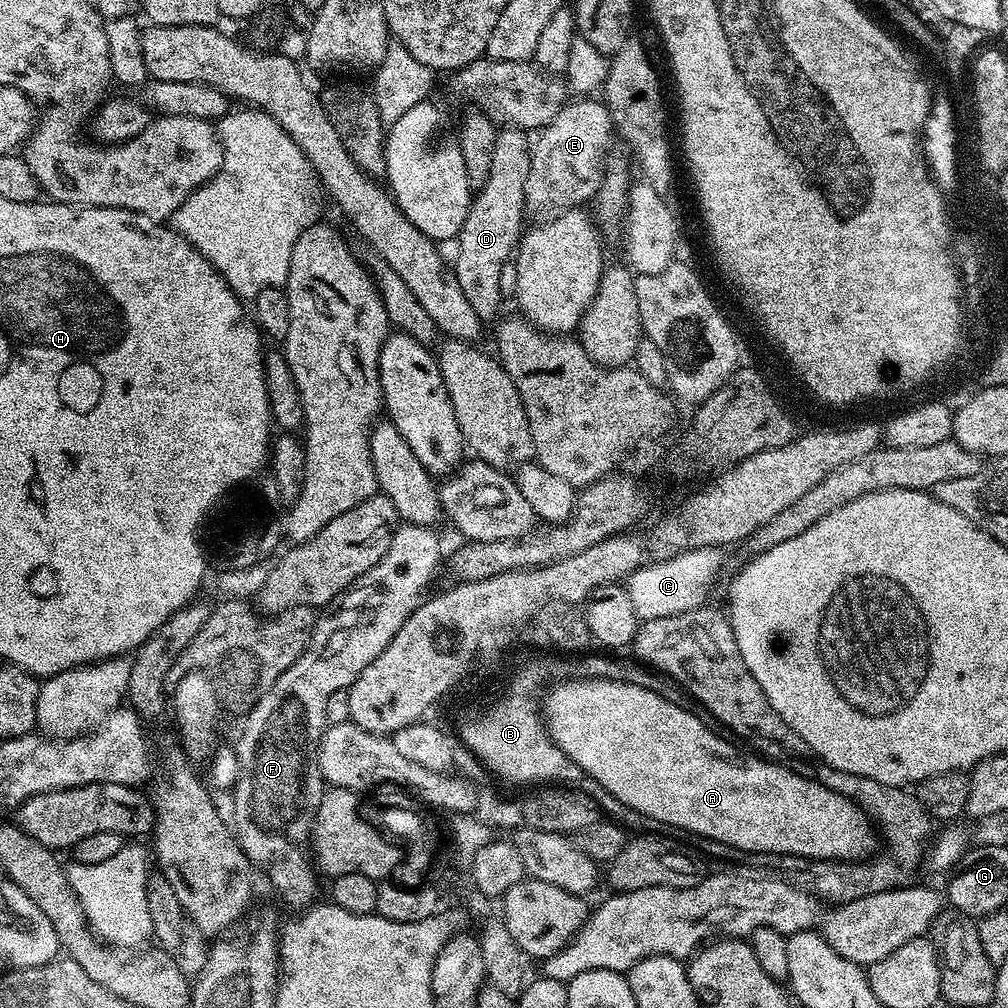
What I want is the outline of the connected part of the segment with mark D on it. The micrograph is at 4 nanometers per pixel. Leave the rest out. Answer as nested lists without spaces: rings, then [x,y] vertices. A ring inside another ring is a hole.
[[[511,126],[501,127],[497,131],[494,159],[490,161],[490,174],[486,174],[486,182],[471,197],[466,222],[462,222],[462,230],[454,244],[454,271],[458,278],[458,286],[462,286],[462,294],[466,294],[474,314],[478,314],[482,322],[492,319],[495,321],[501,315],[501,269],[504,263],[513,259],[522,229],[525,227],[525,185],[530,171],[532,149],[529,138],[527,140],[524,136],[527,135],[521,129]]]

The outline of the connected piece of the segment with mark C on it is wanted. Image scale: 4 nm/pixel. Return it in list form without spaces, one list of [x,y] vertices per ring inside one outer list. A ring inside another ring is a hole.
[[[692,548],[674,556],[660,559],[660,562],[645,563],[634,571],[626,581],[626,587],[634,603],[637,619],[641,621],[674,617],[703,607],[707,596],[720,574],[722,560],[719,553],[710,548]]]

